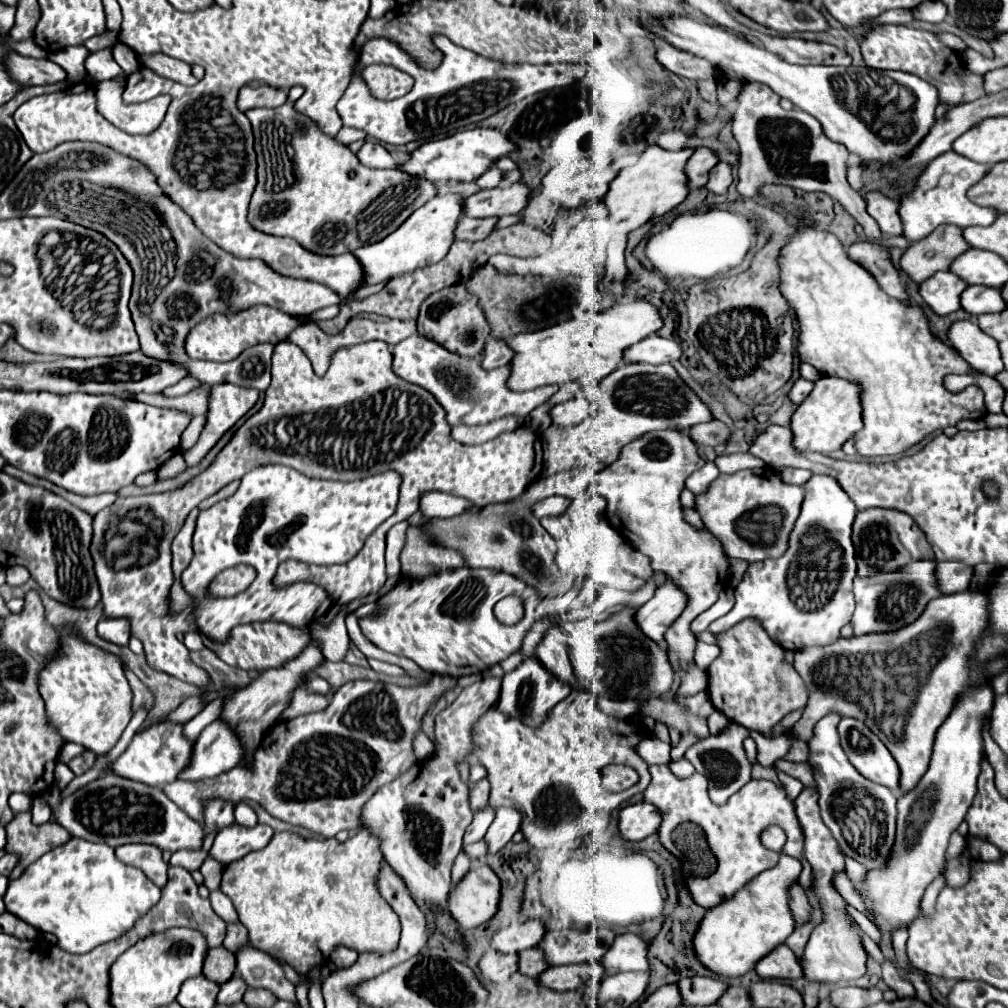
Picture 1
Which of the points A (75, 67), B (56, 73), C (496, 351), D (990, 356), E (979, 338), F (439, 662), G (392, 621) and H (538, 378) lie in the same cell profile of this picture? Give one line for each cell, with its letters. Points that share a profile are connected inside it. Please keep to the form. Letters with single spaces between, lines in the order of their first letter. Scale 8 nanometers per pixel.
A
B
C
D E
F G
H

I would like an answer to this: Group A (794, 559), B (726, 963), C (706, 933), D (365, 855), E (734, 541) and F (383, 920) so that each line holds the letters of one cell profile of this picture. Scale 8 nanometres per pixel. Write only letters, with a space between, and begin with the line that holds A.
A
B C
D F
E

